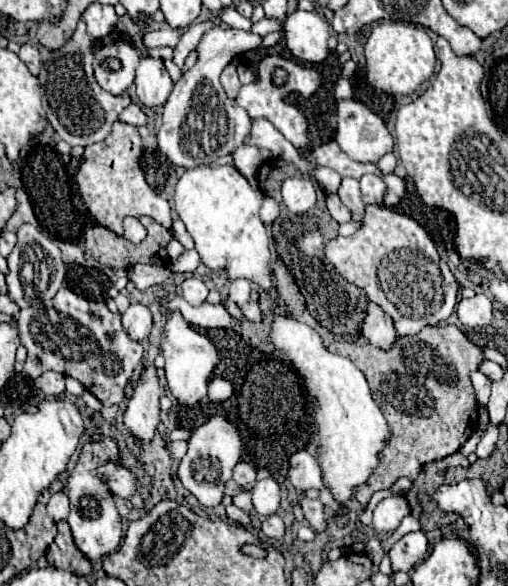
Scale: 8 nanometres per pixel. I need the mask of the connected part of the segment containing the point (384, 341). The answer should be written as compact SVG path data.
M368 302L366 316L362 320L362 334L374 346L388 350L396 340L396 330L392 326L392 318L380 310L374 302Z

